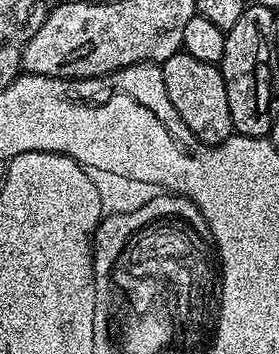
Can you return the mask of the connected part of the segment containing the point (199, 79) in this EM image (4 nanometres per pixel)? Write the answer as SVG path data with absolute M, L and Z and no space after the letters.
M181 51L162 62L162 68L166 95L170 95L174 111L182 115L182 123L190 127L203 145L221 145L227 137L233 136L230 103L226 103L226 83L217 66L202 63L202 59L194 59L194 55Z

